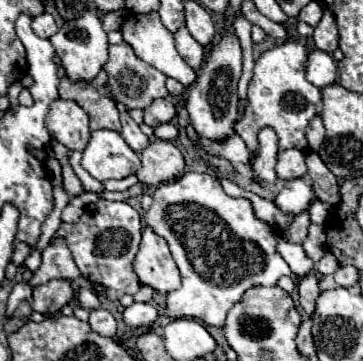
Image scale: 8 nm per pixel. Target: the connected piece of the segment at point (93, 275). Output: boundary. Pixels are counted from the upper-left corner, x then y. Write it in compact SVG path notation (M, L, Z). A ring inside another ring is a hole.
M99 199L83 209L83 215L77 223L61 223L51 243L55 239L65 239L73 261L81 271L81 277L91 285L101 285L103 297L107 297L109 301L119 301L125 293L135 295L141 287L139 279L133 273L133 259L141 243L141 231L141 217L129 203Z

